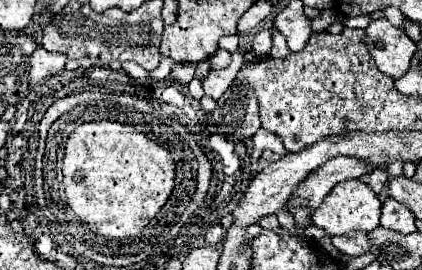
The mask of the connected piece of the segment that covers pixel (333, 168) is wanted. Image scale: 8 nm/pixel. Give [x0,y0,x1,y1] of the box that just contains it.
[286,157,376,209]

